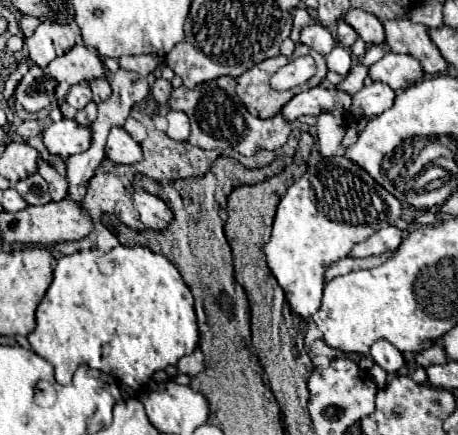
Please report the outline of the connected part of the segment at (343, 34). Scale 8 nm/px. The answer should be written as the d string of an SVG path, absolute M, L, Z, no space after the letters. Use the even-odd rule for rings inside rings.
M339 21L337 23L337 39L343 47L351 47L357 39L357 31L351 25L347 25L345 21Z

